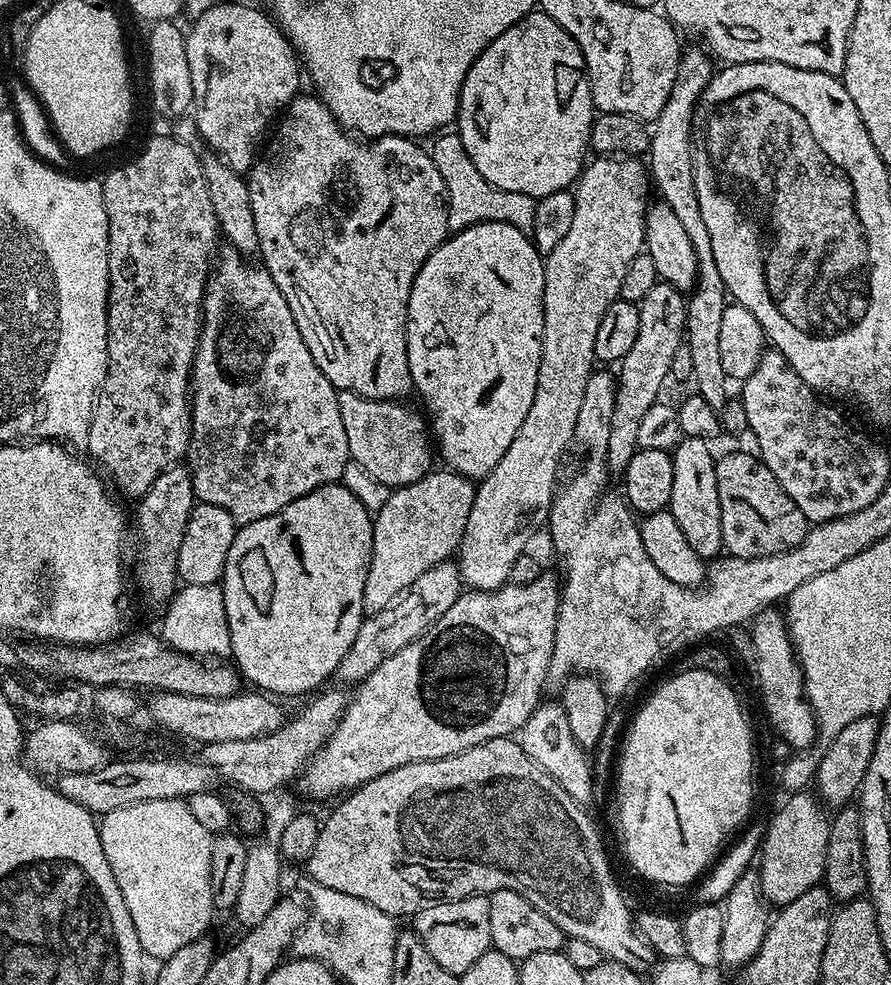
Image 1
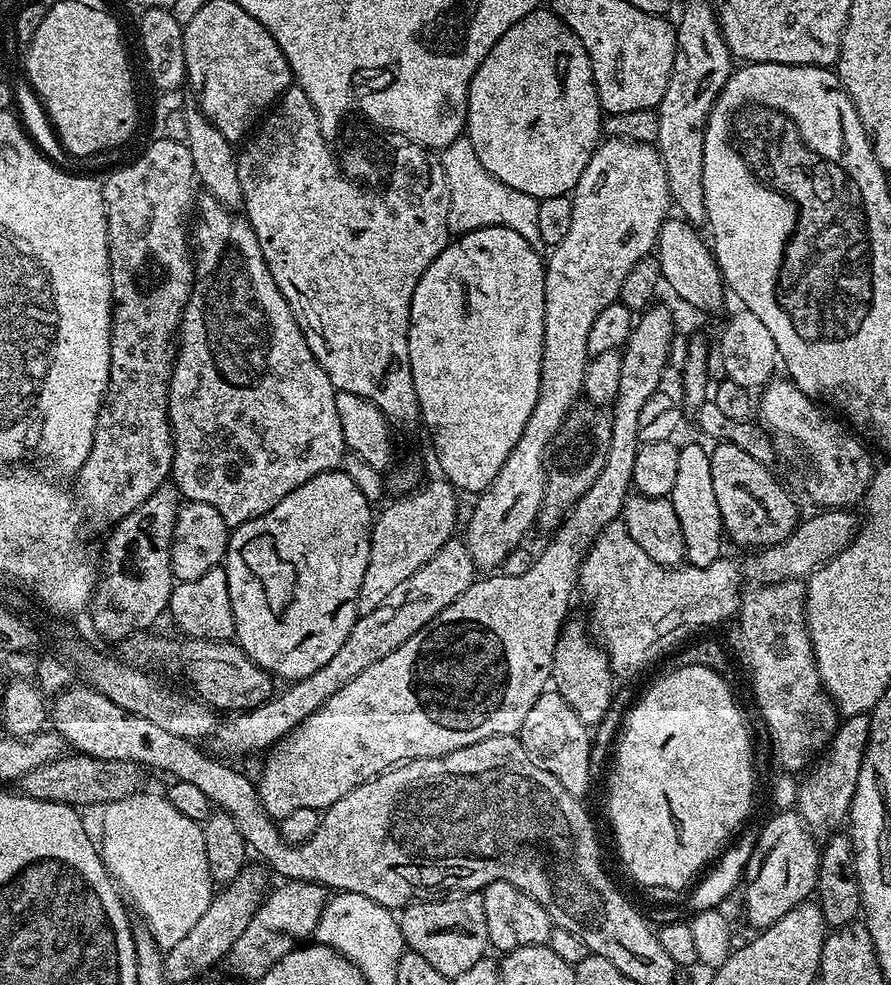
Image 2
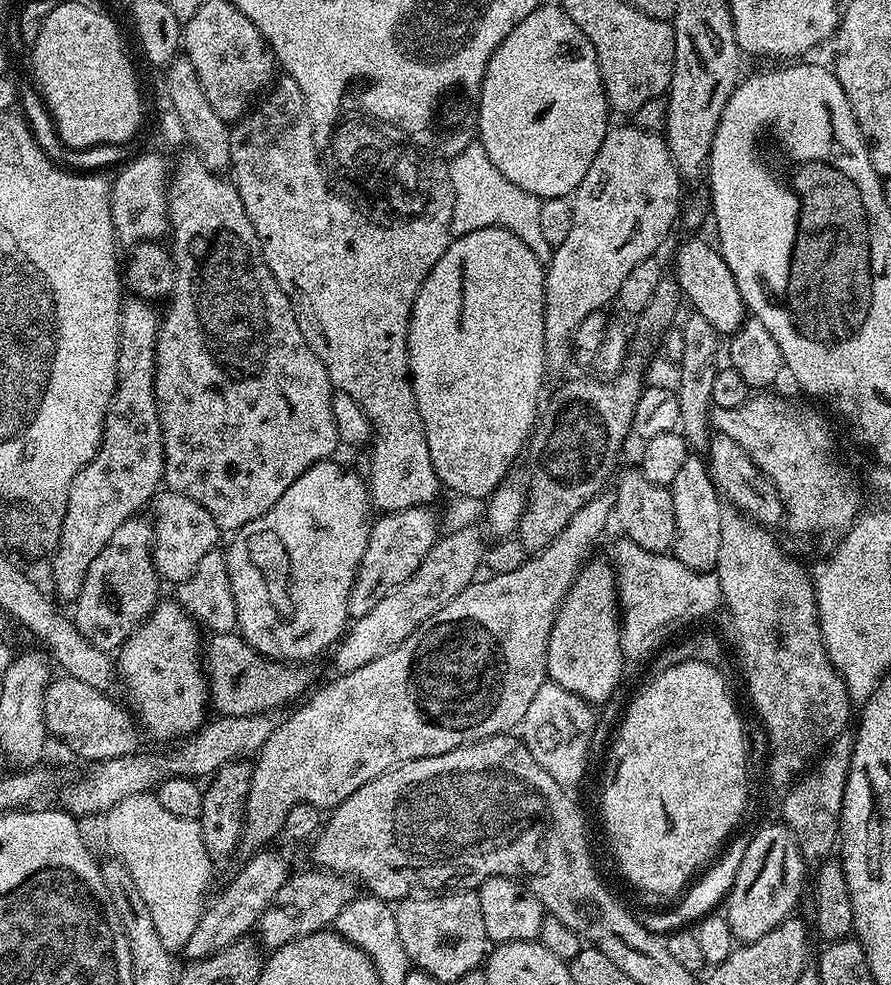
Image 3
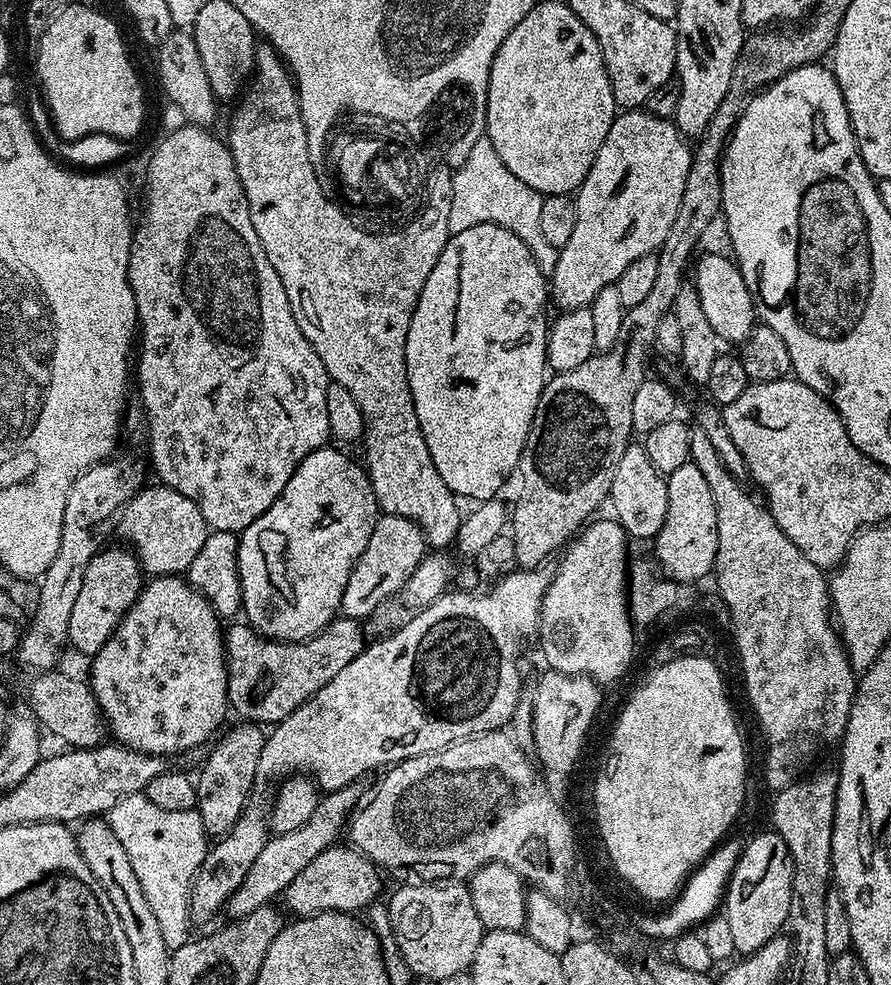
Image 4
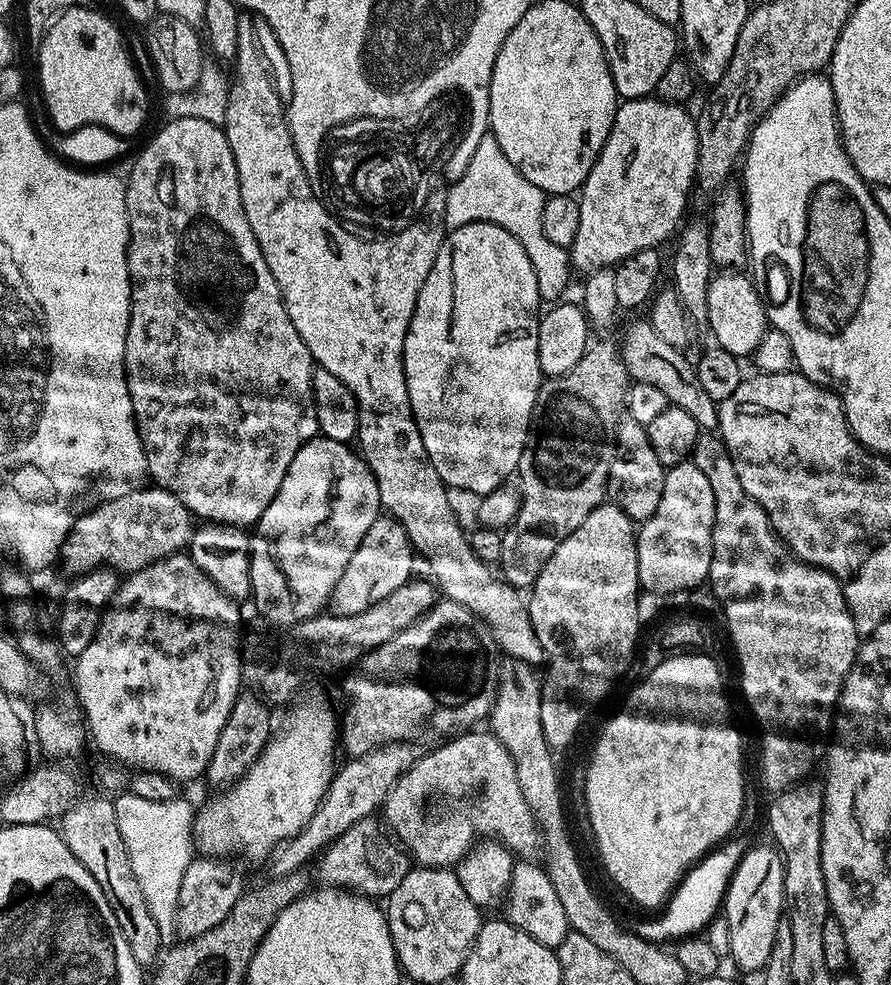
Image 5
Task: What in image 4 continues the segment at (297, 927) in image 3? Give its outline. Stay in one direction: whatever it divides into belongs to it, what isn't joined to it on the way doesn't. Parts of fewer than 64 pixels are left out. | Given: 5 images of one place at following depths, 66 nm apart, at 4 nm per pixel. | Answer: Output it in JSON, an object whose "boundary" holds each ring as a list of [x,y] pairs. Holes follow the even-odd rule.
{"boundary":[[[331,847],[318,854],[282,893],[293,915],[303,918],[319,912],[359,912],[371,907],[380,898],[383,875],[369,857],[354,850],[336,851],[335,847]]]}

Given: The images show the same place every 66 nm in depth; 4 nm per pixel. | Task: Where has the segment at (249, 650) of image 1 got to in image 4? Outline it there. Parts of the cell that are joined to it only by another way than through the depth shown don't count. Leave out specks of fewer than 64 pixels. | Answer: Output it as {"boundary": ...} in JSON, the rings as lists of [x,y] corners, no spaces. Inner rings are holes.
{"boundary":[[[325,446],[306,454],[290,482],[286,482],[280,497],[250,527],[239,533],[236,553],[241,581],[248,582],[253,576],[258,583],[266,583],[272,576],[272,563],[277,560],[284,564],[288,584],[292,587],[292,604],[268,604],[264,612],[252,612],[246,616],[247,623],[261,636],[303,642],[324,631],[337,619],[346,582],[370,542],[370,534],[378,519],[378,505],[367,471],[359,463],[356,465],[346,453],[332,447]]]}

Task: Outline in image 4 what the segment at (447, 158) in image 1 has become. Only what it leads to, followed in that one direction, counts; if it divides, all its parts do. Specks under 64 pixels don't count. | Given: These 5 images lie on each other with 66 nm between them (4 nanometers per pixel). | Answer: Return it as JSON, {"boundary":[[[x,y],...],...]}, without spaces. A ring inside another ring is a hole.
{"boundary":[[[487,134],[478,138],[466,157],[466,162],[452,173],[452,193],[450,194],[450,210],[448,217],[449,233],[470,230],[470,226],[482,226],[483,224],[497,224],[510,234],[522,238],[534,254],[538,266],[545,274],[551,274],[556,268],[560,257],[559,251],[550,242],[546,242],[540,229],[540,212],[544,196],[538,190],[526,186],[522,178],[516,175],[498,158],[498,150],[494,150],[494,142],[490,142]]]}

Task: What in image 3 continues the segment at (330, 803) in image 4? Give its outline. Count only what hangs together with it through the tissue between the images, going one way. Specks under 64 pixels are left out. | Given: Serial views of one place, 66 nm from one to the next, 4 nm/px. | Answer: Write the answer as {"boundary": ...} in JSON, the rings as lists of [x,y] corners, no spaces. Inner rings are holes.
{"boundary":[[[260,850],[249,855],[248,860],[236,872],[236,877],[221,890],[216,896],[216,901],[205,907],[200,916],[198,926],[194,926],[194,934],[190,934],[190,942],[182,949],[185,961],[201,960],[236,940],[247,937],[248,932],[257,927],[264,911],[274,902],[278,890],[287,882],[290,869],[288,860],[280,852],[268,852],[272,850]]]}

